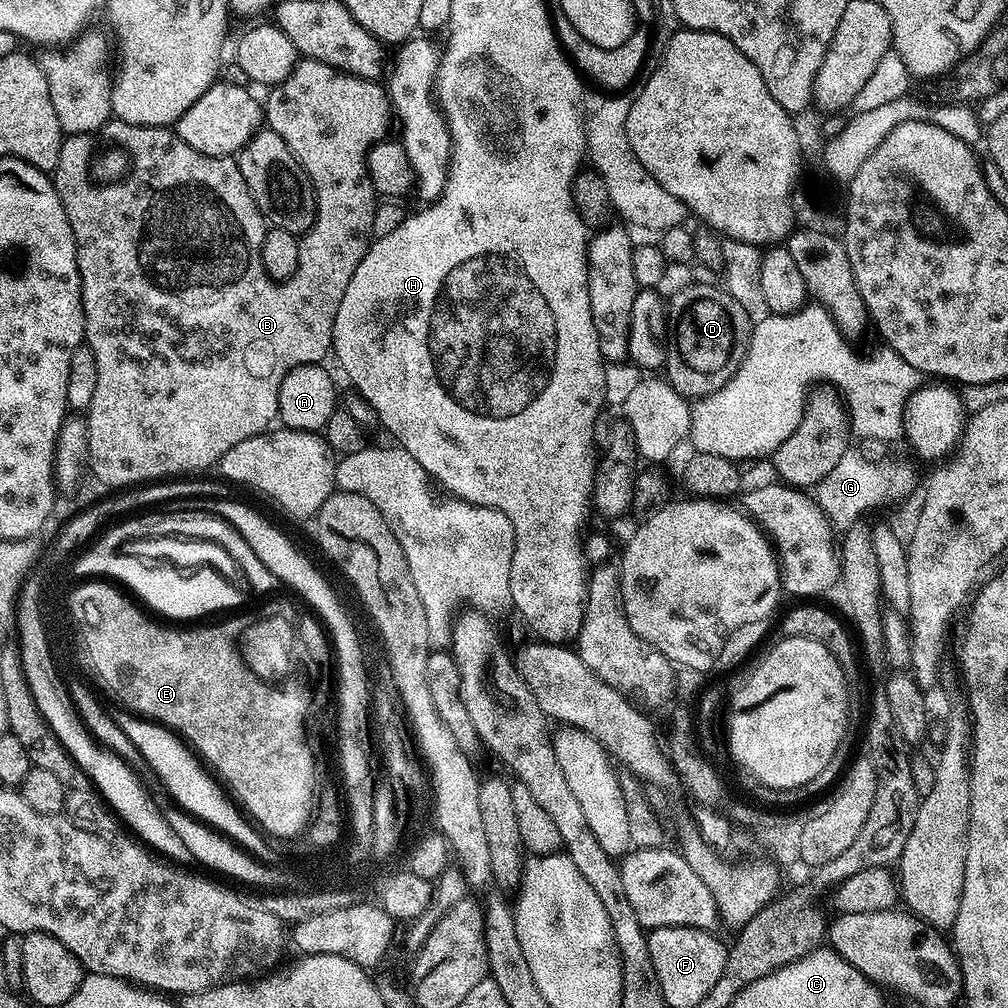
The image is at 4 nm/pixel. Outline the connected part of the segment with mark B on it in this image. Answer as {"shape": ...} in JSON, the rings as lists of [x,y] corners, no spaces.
{"shape":[[[300,58],[296,61],[296,66],[286,79],[280,84],[275,85],[276,96],[267,93],[266,98],[269,100],[304,100],[304,132],[312,132],[312,136],[320,136],[320,164],[324,164],[324,180],[328,180],[328,196],[340,196],[340,208],[332,208],[332,212],[328,212],[328,220],[336,220],[336,224],[332,224],[332,228],[324,228],[324,240],[320,240],[320,268],[297,268],[297,272],[288,280],[277,282],[269,276],[260,276],[260,268],[263,266],[262,258],[259,256],[262,250],[263,240],[260,236],[256,236],[256,240],[252,240],[252,232],[248,232],[248,224],[244,224],[244,216],[232,216],[232,200],[220,200],[220,196],[216,196],[216,162],[218,156],[207,156],[198,150],[194,150],[194,146],[186,146],[186,142],[182,142],[182,138],[177,136],[171,127],[166,128],[148,128],[142,134],[142,138],[146,138],[142,150],[134,148],[132,144],[126,144],[126,186],[114,186],[120,188],[120,194],[110,194],[110,192],[98,192],[104,198],[96,198],[92,200],[94,206],[92,208],[64,208],[66,210],[66,218],[70,222],[70,230],[74,234],[74,242],[76,243],[76,265],[80,271],[80,289],[82,290],[82,310],[84,311],[84,338],[86,347],[94,350],[94,362],[98,362],[98,386],[94,389],[94,398],[90,401],[86,413],[86,423],[88,426],[88,454],[86,464],[92,467],[92,472],[105,484],[108,488],[124,488],[129,486],[144,486],[149,482],[160,482],[165,478],[176,478],[181,474],[179,472],[196,472],[199,468],[208,468],[217,465],[222,457],[226,454],[226,450],[230,450],[234,446],[238,446],[238,442],[246,442],[246,438],[251,436],[259,436],[269,431],[271,420],[275,421],[279,417],[278,410],[278,390],[282,386],[282,378],[286,378],[286,374],[290,374],[290,370],[294,370],[303,364],[323,365],[324,359],[329,359],[332,347],[332,331],[334,330],[334,318],[338,314],[338,306],[342,302],[342,294],[346,294],[346,286],[350,286],[350,278],[354,278],[354,270],[358,270],[358,262],[362,262],[362,258],[368,253],[370,237],[372,236],[372,223],[374,222],[374,214],[376,213],[376,205],[378,203],[378,194],[372,189],[372,183],[368,177],[368,150],[376,143],[377,140],[385,139],[389,135],[388,132],[388,116],[390,120],[390,105],[386,88],[383,83],[375,80],[364,80],[360,76],[351,76],[348,72],[341,72],[340,69],[323,64],[317,60],[309,60]]]}

